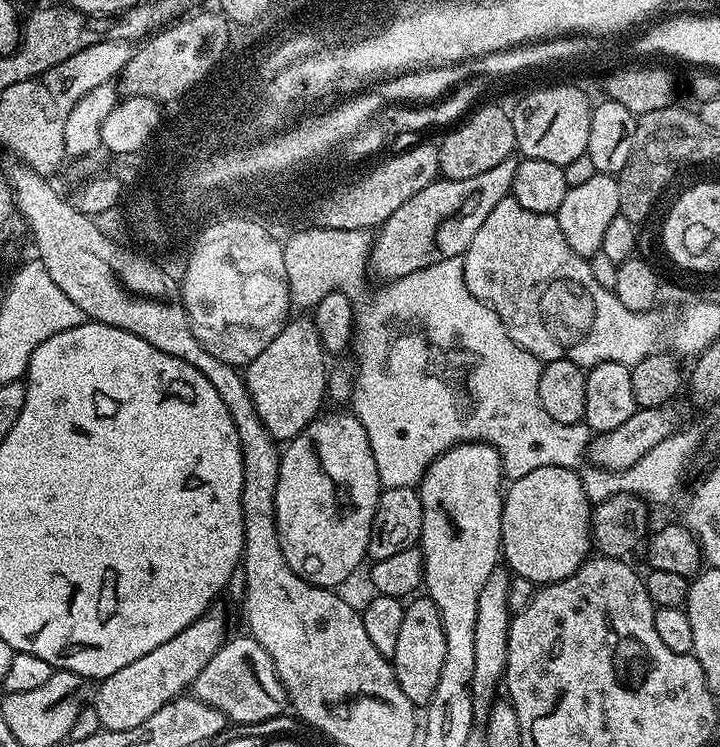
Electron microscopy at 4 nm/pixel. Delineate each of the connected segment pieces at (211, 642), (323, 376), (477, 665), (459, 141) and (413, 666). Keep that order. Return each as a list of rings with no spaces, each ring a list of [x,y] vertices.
[[[216,611],[205,612],[193,624],[186,626],[182,634],[170,638],[170,642],[162,642],[158,650],[142,654],[138,662],[130,662],[130,666],[122,666],[122,670],[114,670],[114,674],[99,681],[97,688],[100,689],[94,692],[94,707],[98,710],[100,727],[106,730],[134,730],[134,726],[146,722],[150,714],[162,710],[166,702],[191,689],[206,662],[214,658],[226,639],[224,616]]]
[[[292,318],[284,325],[278,338],[274,338],[274,342],[270,342],[254,362],[247,364],[248,389],[266,430],[270,430],[278,442],[294,439],[307,424],[321,415],[330,375],[327,362],[315,319]]]
[[[498,570],[488,579],[482,590],[482,598],[478,598],[478,622],[474,636],[472,710],[475,719],[480,722],[487,721],[492,711],[493,703],[497,699],[496,691],[499,688],[501,691],[504,671],[508,662],[508,628],[511,627],[513,618],[509,607],[509,585],[509,573]]]
[[[496,104],[482,107],[477,107],[471,115],[460,120],[451,129],[453,132],[449,136],[439,141],[440,176],[443,179],[474,178],[474,174],[482,174],[490,170],[490,166],[498,166],[498,162],[509,159],[516,152],[511,115],[507,111],[503,112]]]
[[[413,599],[404,609],[402,631],[398,634],[398,646],[390,657],[402,692],[417,706],[426,706],[432,701],[438,678],[442,674],[442,664],[446,662],[446,634],[438,606],[432,600]]]

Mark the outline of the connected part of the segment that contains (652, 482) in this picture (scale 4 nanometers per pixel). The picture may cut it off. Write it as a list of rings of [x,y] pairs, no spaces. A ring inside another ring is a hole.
[[[687,430],[675,432],[670,438],[658,442],[634,466],[625,469],[624,472],[601,470],[595,466],[589,467],[589,472],[583,473],[584,489],[588,492],[589,500],[599,502],[610,498],[616,492],[629,492],[635,496],[643,496],[645,500],[656,504],[668,504],[680,492],[684,484],[684,475],[688,472],[688,463],[696,452],[696,436]]]

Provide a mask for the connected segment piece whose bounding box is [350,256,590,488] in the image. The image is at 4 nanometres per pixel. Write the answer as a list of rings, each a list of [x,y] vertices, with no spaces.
[[[459,256],[446,258],[446,262],[438,262],[429,268],[418,270],[414,274],[406,274],[397,280],[389,280],[372,296],[372,301],[358,312],[358,331],[354,340],[360,344],[360,365],[354,368],[354,389],[350,397],[351,411],[366,426],[366,438],[370,438],[370,448],[374,450],[374,460],[378,466],[378,478],[384,488],[411,488],[419,485],[424,472],[446,450],[450,450],[456,444],[466,444],[469,440],[479,440],[482,444],[489,444],[500,451],[504,457],[504,474],[509,481],[522,478],[530,474],[530,470],[538,470],[542,466],[562,466],[563,468],[579,469],[580,463],[585,463],[586,453],[590,443],[590,429],[587,424],[567,424],[566,422],[554,422],[550,414],[542,406],[538,398],[538,382],[542,361],[534,354],[522,350],[510,338],[502,318],[489,306],[483,304],[470,290],[464,281],[464,262]]]

